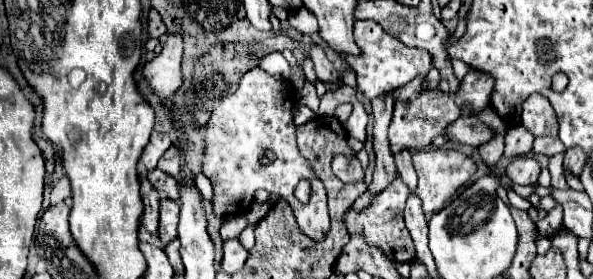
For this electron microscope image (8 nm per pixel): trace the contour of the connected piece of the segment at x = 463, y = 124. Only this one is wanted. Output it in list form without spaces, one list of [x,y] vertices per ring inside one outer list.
[[[476,115],[460,117],[446,129],[448,141],[460,143],[460,145],[472,145],[472,147],[480,147],[482,143],[488,143],[494,135],[496,135],[494,129],[482,123]]]

